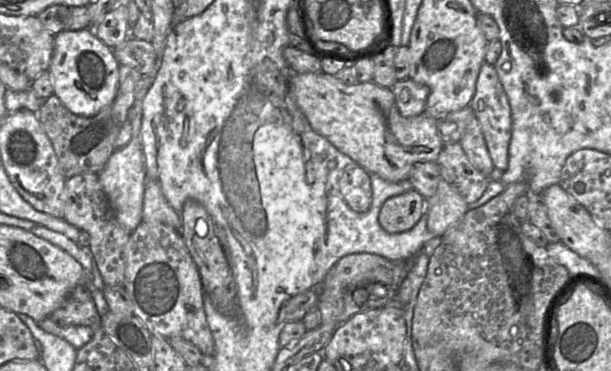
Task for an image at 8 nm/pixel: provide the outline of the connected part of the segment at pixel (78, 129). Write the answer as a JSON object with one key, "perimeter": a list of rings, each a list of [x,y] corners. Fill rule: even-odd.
{"perimeter":[[[119,66],[119,84],[113,101],[98,114],[85,117],[70,112],[61,101],[52,95],[43,101],[37,112],[38,119],[53,146],[59,167],[66,179],[82,174],[99,174],[114,150],[114,142],[130,109],[135,102],[135,89],[143,77],[137,70]]]}

